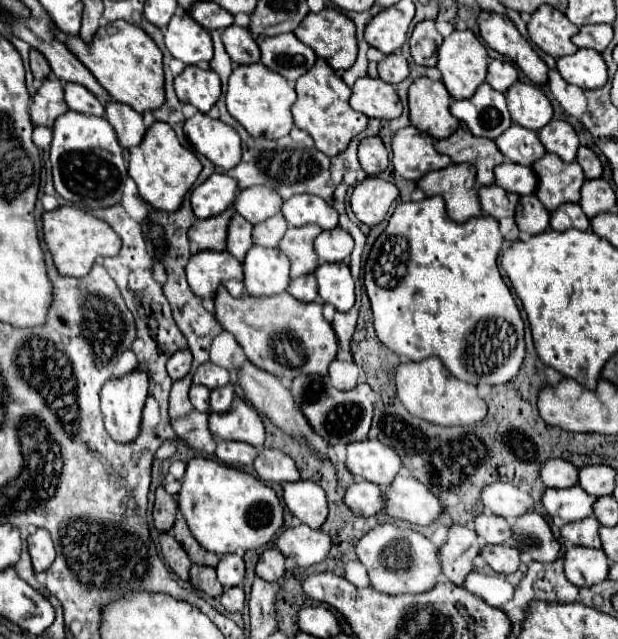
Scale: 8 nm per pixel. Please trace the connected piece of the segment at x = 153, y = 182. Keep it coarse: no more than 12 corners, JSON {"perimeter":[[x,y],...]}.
{"perimeter":[[168,123],[130,149],[128,173],[156,211],[178,211],[202,171]]}

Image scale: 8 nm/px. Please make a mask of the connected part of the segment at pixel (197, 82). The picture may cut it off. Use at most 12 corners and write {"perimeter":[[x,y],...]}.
{"perimeter":[[186,67],[174,79],[182,103],[208,113],[222,93],[212,69]]}

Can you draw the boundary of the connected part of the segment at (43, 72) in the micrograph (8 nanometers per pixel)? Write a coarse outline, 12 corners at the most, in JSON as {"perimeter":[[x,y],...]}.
{"perimeter":[[30,49],[30,69],[36,81],[46,81],[52,73],[48,61]]}

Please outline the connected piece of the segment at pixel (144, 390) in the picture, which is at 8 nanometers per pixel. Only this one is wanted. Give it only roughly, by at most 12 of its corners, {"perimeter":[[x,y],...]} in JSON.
{"perimeter":[[148,375],[110,379],[102,391],[108,435],[128,443],[140,433]]}

